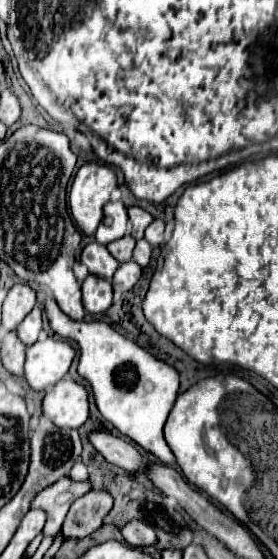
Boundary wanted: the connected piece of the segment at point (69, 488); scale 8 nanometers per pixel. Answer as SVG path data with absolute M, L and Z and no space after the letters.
M64 476L58 482L50 484L50 488L44 488L42 492L38 492L38 496L32 500L32 508L42 508L48 514L48 522L42 534L56 536L62 528L62 522L70 504L82 494L86 494L90 488L92 488L90 482L74 482Z

